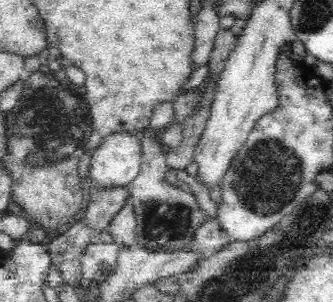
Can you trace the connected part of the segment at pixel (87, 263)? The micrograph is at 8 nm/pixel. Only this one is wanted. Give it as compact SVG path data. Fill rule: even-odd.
M100 241L88 245L81 257L81 268L86 282L99 283L110 277L119 256L119 248L114 242Z

